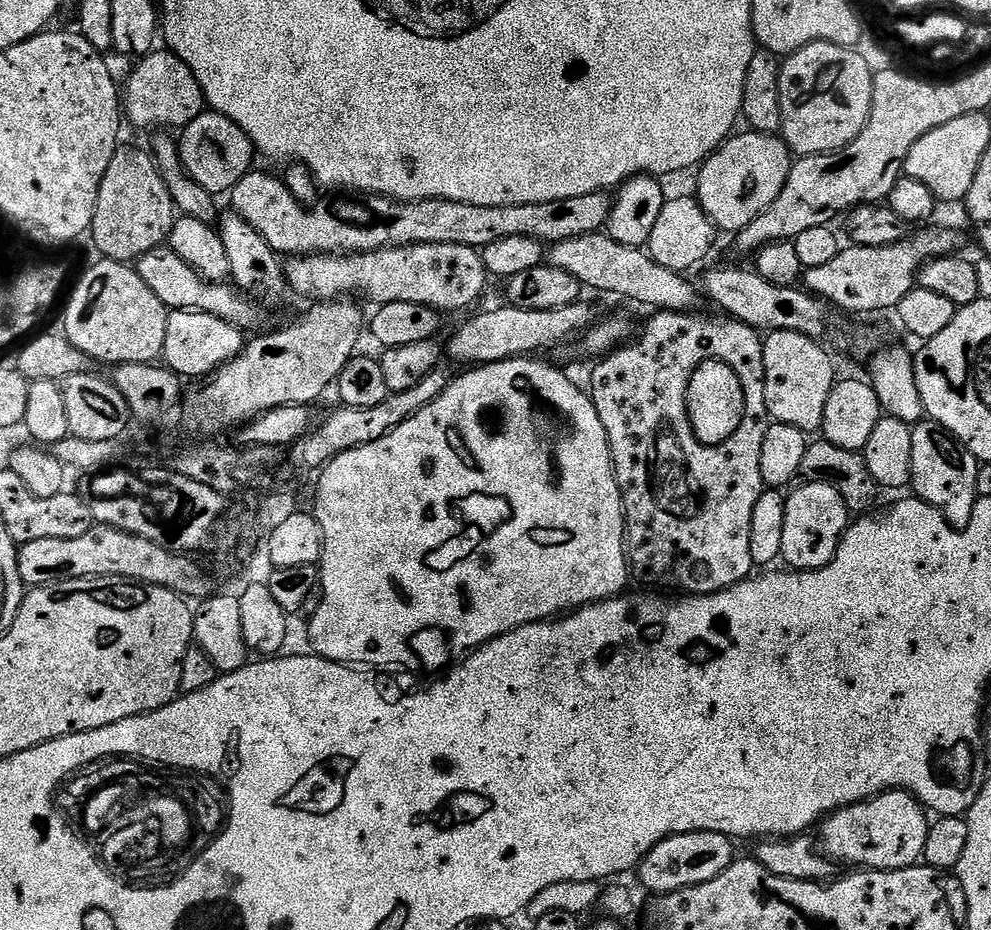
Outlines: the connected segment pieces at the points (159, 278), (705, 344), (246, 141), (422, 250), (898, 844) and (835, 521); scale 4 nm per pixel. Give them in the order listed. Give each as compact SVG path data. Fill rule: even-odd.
M161 246L142 254L134 261L134 267L142 282L146 282L150 290L154 290L158 302L162 302L169 310L214 314L241 330L248 330L251 324L260 320L261 309L247 295L234 290L231 283L204 280L185 260L178 258L178 254L170 246Z
M666 312L652 314L644 333L631 342L625 342L613 348L603 358L595 361L596 369L591 369L592 396L598 418L606 426L606 438L610 442L612 465L616 471L616 481L624 499L624 538L628 554L628 567L631 575L648 584L676 584L677 593L694 596L708 596L712 592L721 592L753 575L754 565L750 554L750 517L758 498L766 490L762 478L762 438L770 417L766 410L766 390L764 389L764 340L756 329L742 322L717 315L717 320L708 316L696 316L691 312ZM728 364L740 364L740 376L732 372Z
M211 110L201 112L198 118L194 118L194 122L190 122L179 133L178 143L185 170L190 174L190 178L194 178L194 182L198 182L198 186L202 186L207 192L213 194L221 194L220 192L224 192L224 194L231 193L232 187L246 173L253 171L252 156L254 157L254 149L252 140L233 120L217 112Z
M411 244L351 254L307 254L288 260L286 275L291 291L309 296L312 302L348 298L356 294L352 292L364 292L379 305L388 304L393 298L425 304L445 313L470 307L490 283L477 249L449 244Z
M889 790L824 817L818 828L818 844L825 856L864 870L889 872L910 868L921 863L926 850L930 827L927 815L924 805L911 792Z
M800 484L793 487L786 496L786 522L782 529L780 551L783 563L788 563L785 565L797 572L813 572L826 566L835 558L849 523L850 513L846 502L842 502L842 494L838 494L834 486Z

